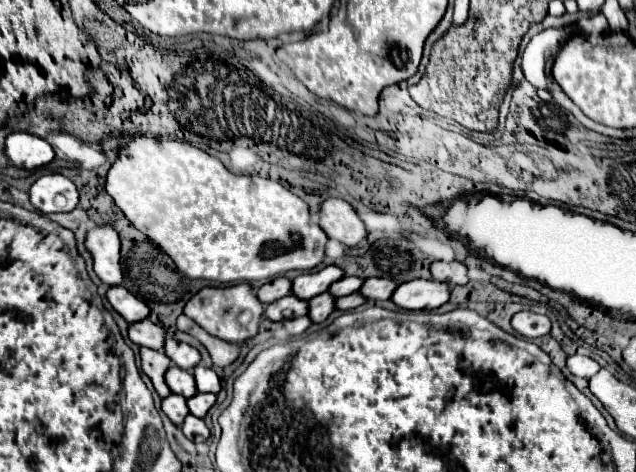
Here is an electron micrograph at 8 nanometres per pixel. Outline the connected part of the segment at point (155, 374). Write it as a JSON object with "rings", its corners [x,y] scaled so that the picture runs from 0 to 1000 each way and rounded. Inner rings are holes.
{"rings":[[[223,735],[220,752],[223,752],[223,786],[239,803],[245,833],[255,845],[264,841],[270,828],[264,824],[264,816],[258,807],[258,790],[270,769],[267,756],[261,756],[261,748],[255,748],[255,744],[242,744],[242,739],[233,739],[233,735]]]}

